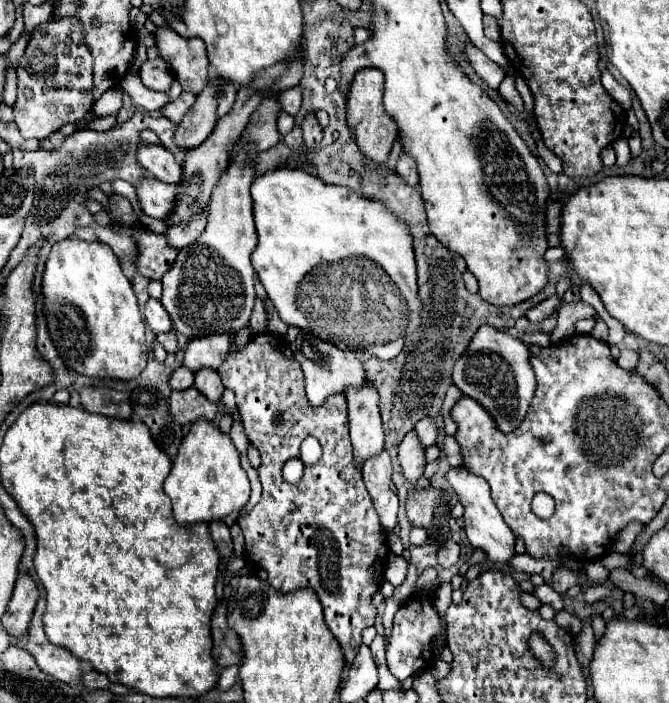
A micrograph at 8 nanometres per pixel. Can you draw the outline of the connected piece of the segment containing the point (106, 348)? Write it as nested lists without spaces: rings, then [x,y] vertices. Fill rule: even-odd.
[[[68,238],[56,242],[46,262],[44,270],[44,308],[54,346],[60,350],[64,364],[76,374],[88,378],[116,378],[116,380],[134,380],[146,368],[148,354],[144,338],[144,322],[136,302],[132,284],[124,276],[118,258],[102,242],[84,242],[78,238]]]

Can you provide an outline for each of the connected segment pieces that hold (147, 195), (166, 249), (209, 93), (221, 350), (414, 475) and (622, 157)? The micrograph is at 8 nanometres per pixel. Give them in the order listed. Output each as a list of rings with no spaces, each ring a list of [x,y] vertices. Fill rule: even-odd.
[[[144,178],[144,182],[138,184],[136,194],[138,194],[142,210],[148,216],[152,216],[156,220],[168,220],[168,216],[174,210],[174,204],[176,204],[174,202],[176,200],[174,184],[164,184],[156,178]]]
[[[132,228],[130,234],[138,242],[136,270],[150,280],[162,280],[172,268],[178,250],[168,244],[166,236],[154,234],[148,228]]]
[[[210,80],[204,90],[198,94],[194,106],[182,118],[176,130],[176,144],[182,148],[196,148],[200,146],[208,134],[216,126],[216,94],[218,94],[218,80]]]
[[[212,334],[210,338],[194,338],[186,346],[184,366],[188,366],[192,372],[204,366],[216,370],[228,354],[230,336],[232,334]]]
[[[414,430],[410,434],[406,434],[406,438],[402,440],[402,444],[398,448],[398,460],[400,460],[406,480],[416,484],[416,480],[424,474],[426,458],[424,458],[424,446],[420,444]]]
[[[620,138],[614,144],[614,150],[616,150],[616,166],[626,166],[630,162],[630,148],[628,148],[626,138]]]

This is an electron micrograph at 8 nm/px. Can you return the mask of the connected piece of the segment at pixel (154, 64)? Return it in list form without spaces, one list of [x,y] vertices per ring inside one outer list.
[[[156,58],[156,60],[148,60],[142,68],[140,68],[140,80],[144,82],[144,86],[152,88],[152,90],[158,90],[158,92],[168,92],[172,82],[176,80],[174,74],[172,74],[172,66],[162,60],[162,58]]]

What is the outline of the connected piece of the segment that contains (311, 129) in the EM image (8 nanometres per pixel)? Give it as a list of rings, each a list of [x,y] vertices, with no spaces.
[[[314,112],[306,114],[306,118],[302,120],[300,128],[302,128],[302,134],[304,134],[306,146],[314,146],[314,144],[318,144],[322,140],[322,126],[318,124]]]

